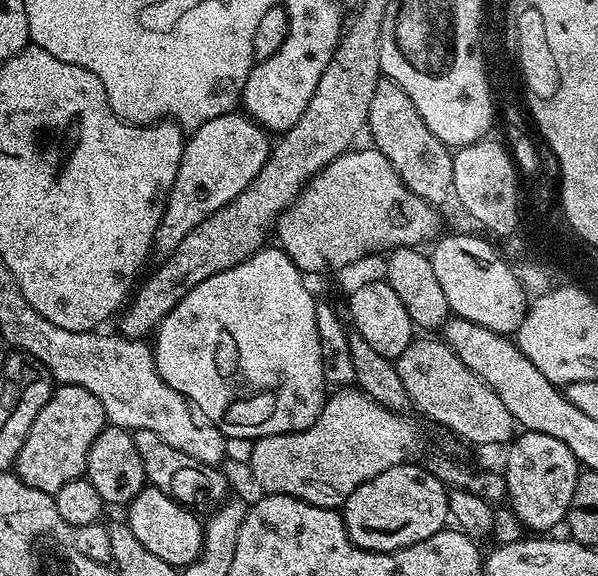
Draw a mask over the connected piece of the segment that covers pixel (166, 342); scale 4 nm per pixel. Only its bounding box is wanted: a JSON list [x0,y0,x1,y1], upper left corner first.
[153,245,327,441]

